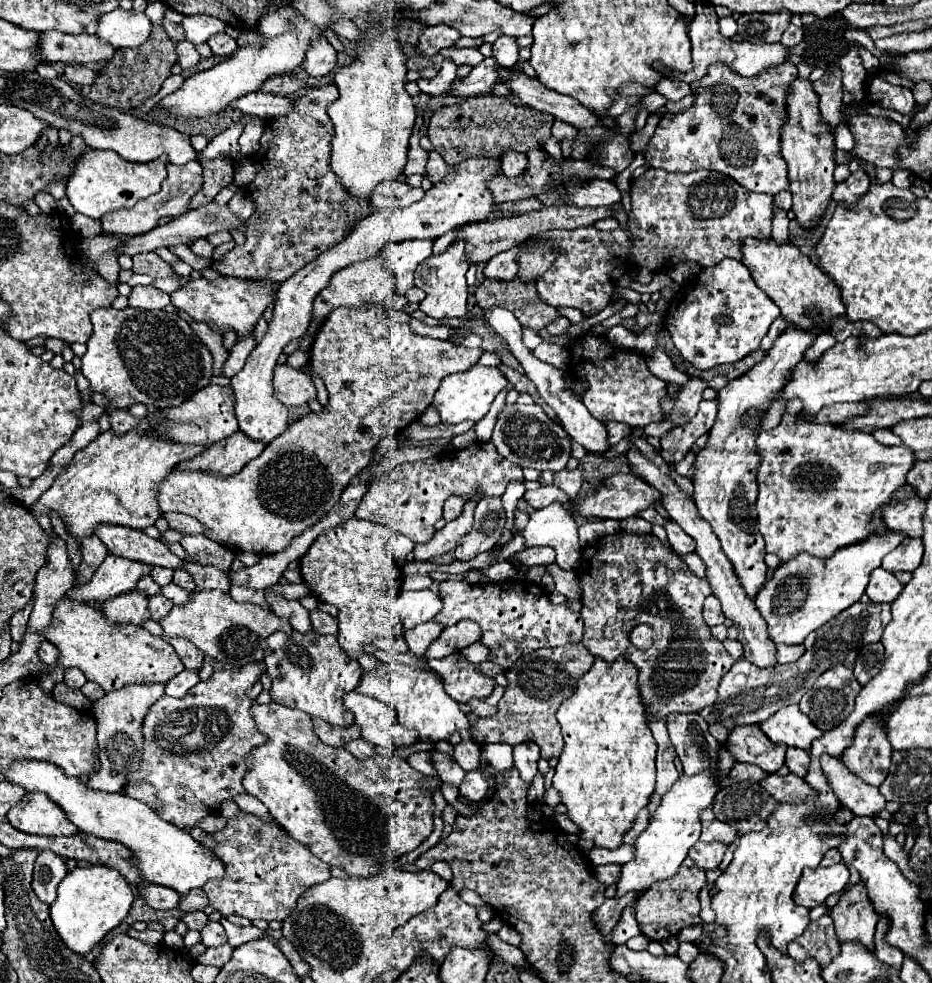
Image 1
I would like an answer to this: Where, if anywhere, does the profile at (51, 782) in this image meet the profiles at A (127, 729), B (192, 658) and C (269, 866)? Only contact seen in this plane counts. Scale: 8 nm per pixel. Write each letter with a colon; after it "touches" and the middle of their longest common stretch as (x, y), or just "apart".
A: touches (102, 791)
B: apart
C: touches (224, 870)

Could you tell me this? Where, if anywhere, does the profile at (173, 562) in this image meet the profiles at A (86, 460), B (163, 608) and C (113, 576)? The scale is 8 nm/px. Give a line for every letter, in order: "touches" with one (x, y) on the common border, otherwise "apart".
A: touches (117, 525)
B: apart
C: touches (131, 559)

